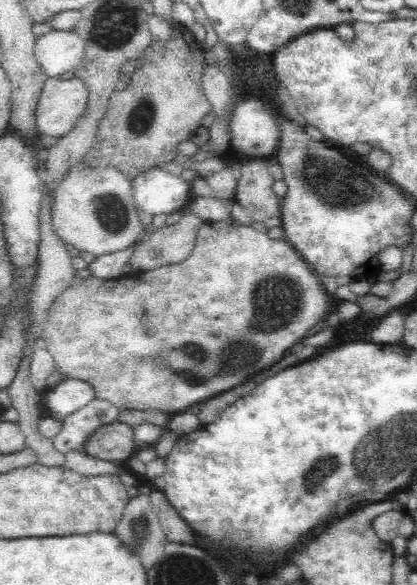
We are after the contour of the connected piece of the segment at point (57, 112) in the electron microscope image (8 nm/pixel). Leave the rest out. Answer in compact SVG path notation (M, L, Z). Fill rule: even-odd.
M48 77L43 83L38 103L35 111L35 124L40 134L47 134L60 139L65 134L73 130L77 120L82 118L85 108L87 108L87 98L89 89L87 83L83 83L79 77L71 79L59 79L59 77Z

